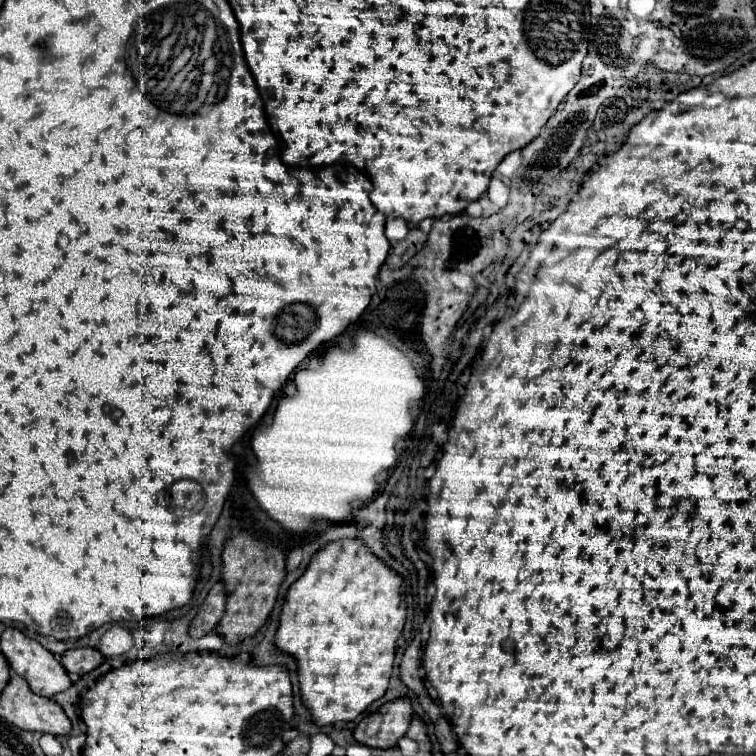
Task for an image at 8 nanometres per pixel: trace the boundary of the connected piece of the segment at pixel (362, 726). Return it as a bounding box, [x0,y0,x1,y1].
[354,699,412,749]

